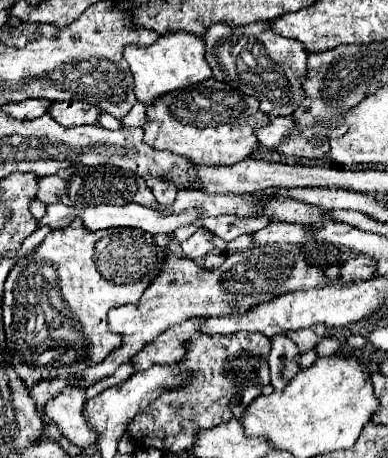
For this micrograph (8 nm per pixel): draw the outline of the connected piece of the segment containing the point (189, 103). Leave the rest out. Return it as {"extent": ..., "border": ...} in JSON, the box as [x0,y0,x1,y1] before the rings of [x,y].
{"extent":[144,79,270,165],"border":[[[208,79],[184,91],[164,95],[154,107],[146,107],[148,123],[144,141],[156,149],[166,149],[204,165],[234,165],[254,153],[260,145],[256,131],[266,127],[270,117],[256,109],[256,99],[232,89],[228,83]]]}

